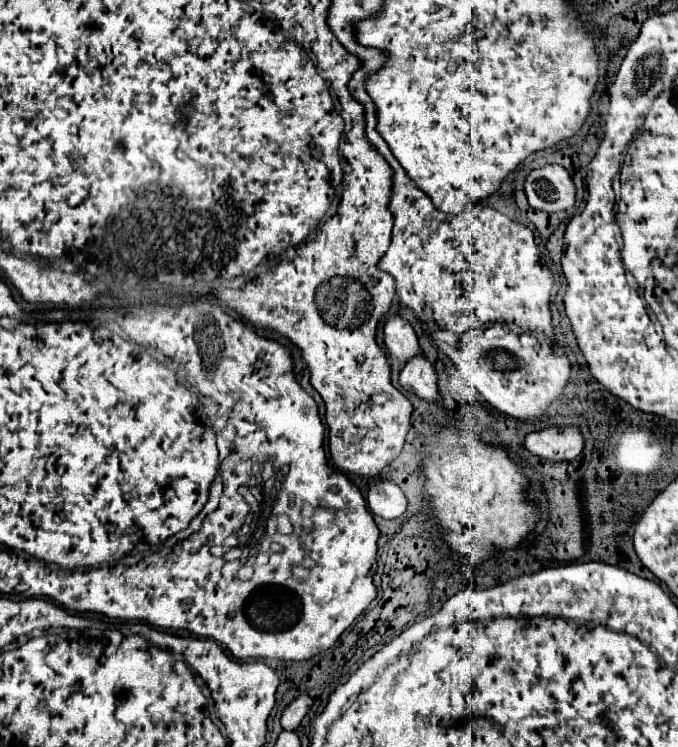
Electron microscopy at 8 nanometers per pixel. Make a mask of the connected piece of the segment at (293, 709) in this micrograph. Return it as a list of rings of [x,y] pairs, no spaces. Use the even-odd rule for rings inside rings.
[[[299,694],[281,714],[281,726],[283,730],[295,730],[299,726],[299,722],[303,720],[303,716],[309,712],[313,704],[313,698],[307,694]]]

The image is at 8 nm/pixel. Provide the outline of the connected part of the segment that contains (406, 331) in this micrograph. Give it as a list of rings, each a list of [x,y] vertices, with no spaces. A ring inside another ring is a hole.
[[[389,316],[385,322],[385,346],[401,364],[421,352],[413,326],[399,316]]]

